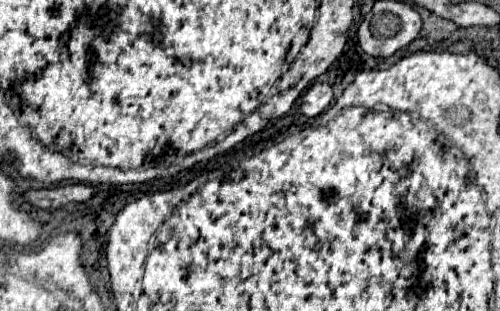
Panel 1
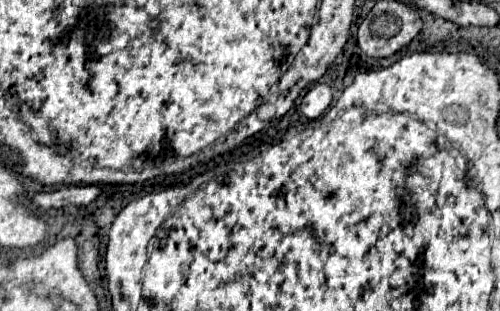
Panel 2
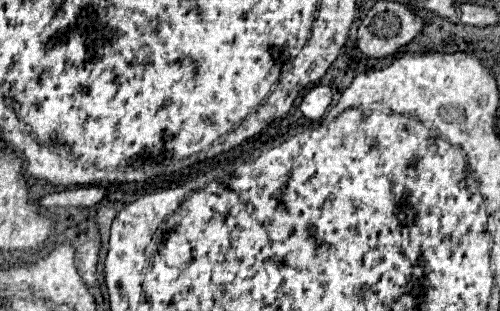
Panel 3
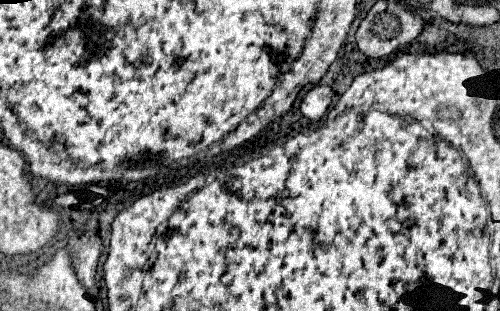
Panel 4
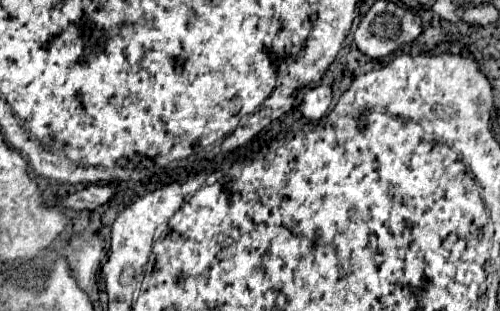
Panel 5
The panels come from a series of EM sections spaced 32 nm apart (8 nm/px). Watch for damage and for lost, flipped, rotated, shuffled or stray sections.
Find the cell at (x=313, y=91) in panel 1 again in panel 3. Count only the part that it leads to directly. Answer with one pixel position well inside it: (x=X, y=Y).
(x=316, y=102)

